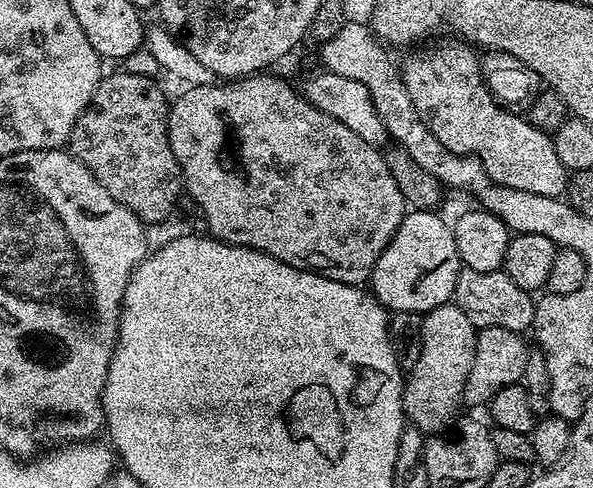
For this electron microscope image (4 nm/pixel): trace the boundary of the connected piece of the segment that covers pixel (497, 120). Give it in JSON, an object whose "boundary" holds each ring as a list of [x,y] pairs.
{"boundary":[[[452,40],[456,42],[440,42],[433,50],[420,50],[417,54],[412,54],[405,60],[404,66],[402,62],[402,77],[406,84],[406,92],[410,92],[410,101],[414,104],[418,116],[422,116],[422,120],[426,124],[426,128],[430,128],[430,132],[434,132],[434,136],[438,136],[438,140],[442,140],[442,144],[446,144],[446,148],[450,148],[450,152],[455,154],[473,154],[478,156],[478,160],[482,160],[482,164],[486,168],[488,177],[492,181],[502,184],[506,188],[518,188],[518,192],[538,192],[538,196],[550,196],[551,198],[559,198],[567,191],[568,179],[570,172],[562,164],[562,160],[558,160],[558,152],[554,152],[554,144],[551,137],[547,133],[540,131],[538,128],[531,125],[527,117],[518,115],[511,109],[505,108],[492,97],[488,91],[488,86],[484,83],[484,74],[480,71],[481,59],[476,58],[477,51],[473,49],[469,43],[463,40]]]}

